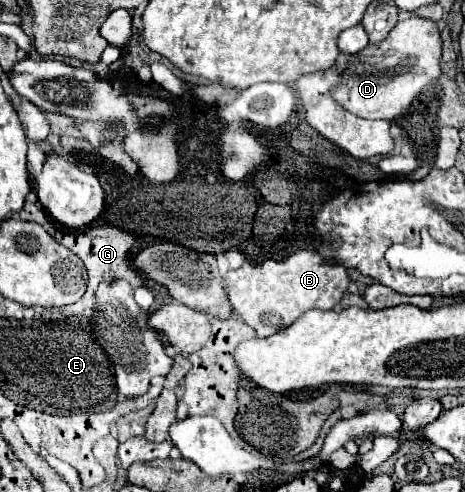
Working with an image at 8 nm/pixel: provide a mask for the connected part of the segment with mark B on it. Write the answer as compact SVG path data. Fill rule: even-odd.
M299 250L279 262L265 260L261 264L253 264L251 257L245 255L243 266L225 276L225 288L235 314L255 328L259 338L269 338L281 328L291 326L311 308L333 310L347 292L349 282L351 278L341 264L325 262L323 256L309 250Z

